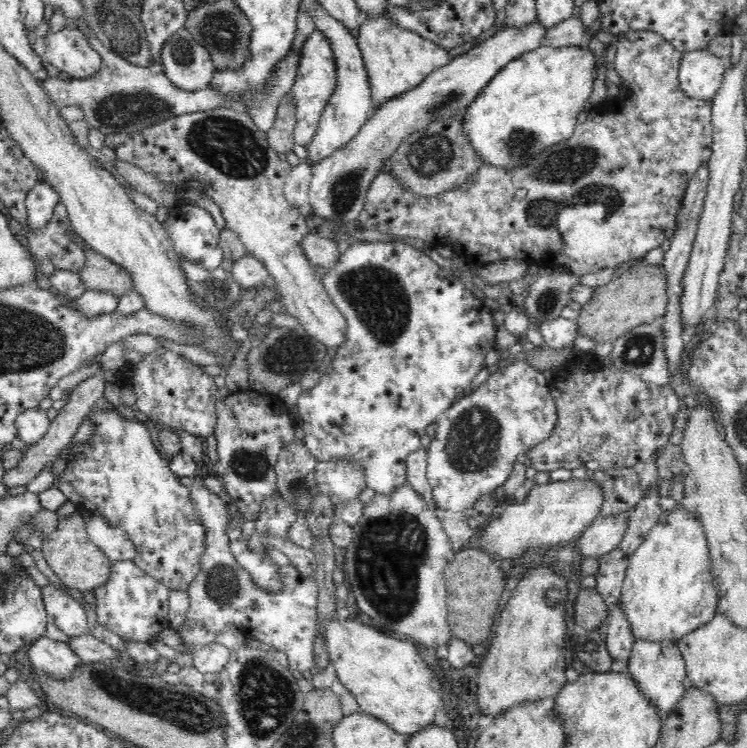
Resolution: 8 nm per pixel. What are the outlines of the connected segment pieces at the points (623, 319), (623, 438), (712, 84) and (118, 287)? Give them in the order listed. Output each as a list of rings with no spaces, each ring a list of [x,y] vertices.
[[[644,261],[641,265],[630,267],[608,284],[596,287],[592,300],[582,306],[576,320],[579,323],[579,334],[592,336],[601,343],[614,342],[632,328],[664,317],[669,305],[666,267],[664,264],[648,264],[648,261]]]
[[[587,356],[567,360],[560,368],[554,368],[554,376],[549,381],[550,395],[558,409],[558,422],[552,434],[528,450],[527,457],[537,472],[550,472],[558,468],[589,468],[610,470],[611,468],[630,468],[640,463],[655,460],[657,454],[668,444],[672,432],[676,430],[676,416],[682,413],[678,391],[670,384],[653,384],[643,380],[640,374],[628,374],[611,361],[596,360]]]
[[[708,49],[683,53],[679,68],[680,88],[690,98],[713,99],[722,88],[727,61]]]
[[[92,250],[80,275],[86,290],[106,290],[122,296],[134,289],[134,275],[106,256]]]

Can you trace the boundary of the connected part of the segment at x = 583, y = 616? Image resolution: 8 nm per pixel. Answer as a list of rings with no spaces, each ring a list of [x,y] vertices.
[[[582,588],[574,602],[574,622],[587,631],[600,627],[609,616],[606,601],[597,588]]]

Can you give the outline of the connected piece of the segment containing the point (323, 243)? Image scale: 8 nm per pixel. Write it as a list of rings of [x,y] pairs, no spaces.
[[[310,232],[299,240],[299,246],[307,261],[320,271],[334,266],[342,252],[336,241]]]

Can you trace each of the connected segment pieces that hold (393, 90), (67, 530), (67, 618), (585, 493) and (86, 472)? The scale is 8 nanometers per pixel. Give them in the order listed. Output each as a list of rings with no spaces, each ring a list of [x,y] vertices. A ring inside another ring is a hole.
[[[362,18],[360,32],[356,38],[367,72],[372,103],[372,114],[380,111],[390,100],[404,96],[414,90],[438,68],[446,66],[452,59],[441,46],[426,40],[419,34],[404,30],[389,22],[387,18]]]
[[[74,512],[68,517],[59,517],[58,528],[54,534],[42,539],[40,549],[48,565],[54,569],[56,575],[66,583],[67,587],[76,589],[80,593],[94,593],[105,586],[110,578],[111,560],[92,542],[86,530],[84,517]]]
[[[54,584],[42,588],[48,622],[55,624],[62,632],[77,637],[90,633],[88,615],[84,605],[62,592]]]
[[[590,478],[536,484],[522,503],[506,503],[500,513],[488,522],[488,526],[482,528],[482,534],[476,538],[478,548],[484,549],[496,562],[501,563],[504,559],[520,556],[528,549],[540,548],[544,551],[554,546],[564,546],[578,539],[598,518],[604,500],[604,487]]]
[[[106,404],[103,410],[96,411],[89,419],[94,426],[94,433],[88,440],[89,450],[74,463],[67,465],[59,476],[55,476],[54,486],[79,508],[102,516],[110,526],[122,529],[137,548],[133,561],[138,567],[142,567],[142,570],[172,591],[187,591],[199,573],[199,556],[203,551],[205,537],[189,487],[180,483],[179,477],[169,467],[167,457],[158,453],[144,418],[139,421],[127,420],[118,413],[116,407]]]

